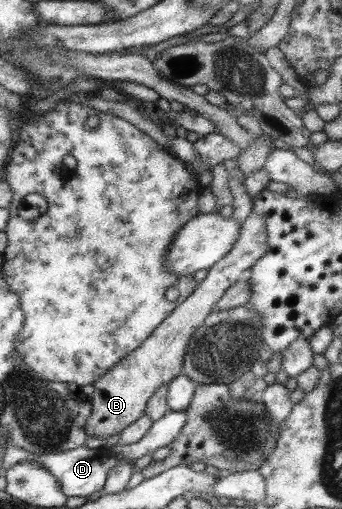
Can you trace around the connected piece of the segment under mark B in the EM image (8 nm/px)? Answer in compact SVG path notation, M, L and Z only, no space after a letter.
M250 213L244 223L240 224L239 236L233 248L221 260L213 263L213 266L207 270L205 279L194 287L191 295L161 320L160 325L141 343L140 347L119 359L113 367L92 383L94 390L89 398L91 413L85 424L88 436L106 438L117 435L124 427L144 414L147 401L157 389L168 384L181 373L185 346L191 334L202 325L225 290L230 285L240 282L251 266L265 254L267 248L265 240L267 240L265 223L259 215Z

